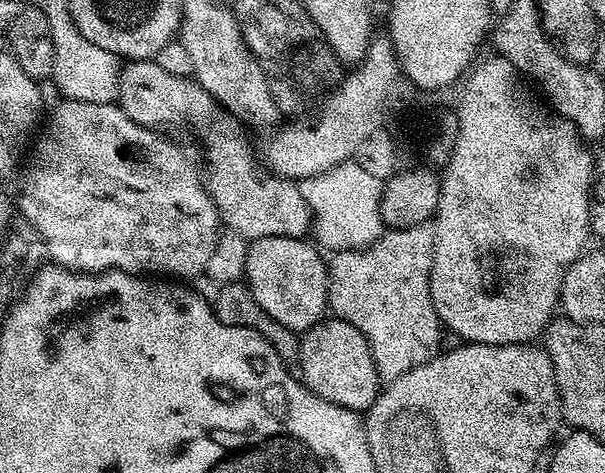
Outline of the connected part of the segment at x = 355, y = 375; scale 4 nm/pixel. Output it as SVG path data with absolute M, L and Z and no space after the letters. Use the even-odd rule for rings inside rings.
M323 319L301 334L300 344L301 380L307 389L311 389L320 399L345 409L369 409L370 404L379 395L380 382L372 351L364 335L360 335L360 331L352 327L352 323Z

